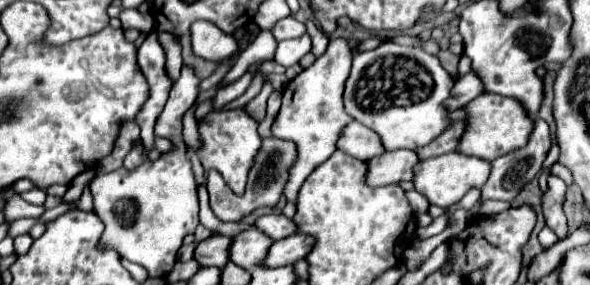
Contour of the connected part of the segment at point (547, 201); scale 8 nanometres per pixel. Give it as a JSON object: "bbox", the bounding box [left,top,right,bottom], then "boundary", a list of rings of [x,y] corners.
{"bbox":[543,175,567,239],"boundary":[[[549,175],[549,191],[543,195],[543,215],[545,215],[547,227],[555,231],[559,239],[567,237],[567,219],[561,209],[561,203],[565,199],[565,189],[567,185],[563,183],[563,179]]]}

